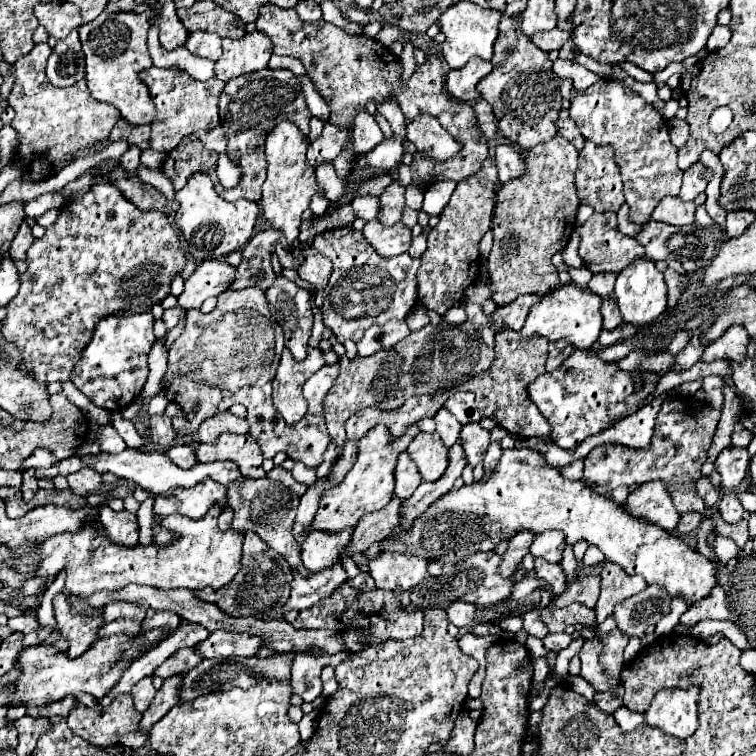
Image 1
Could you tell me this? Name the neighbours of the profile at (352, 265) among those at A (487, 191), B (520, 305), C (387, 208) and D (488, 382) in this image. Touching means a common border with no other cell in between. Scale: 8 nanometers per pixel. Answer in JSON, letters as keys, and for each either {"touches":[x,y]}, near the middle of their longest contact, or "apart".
{"A":{"touches":[416,279]},"B":"apart","C":"apart","D":"apart"}

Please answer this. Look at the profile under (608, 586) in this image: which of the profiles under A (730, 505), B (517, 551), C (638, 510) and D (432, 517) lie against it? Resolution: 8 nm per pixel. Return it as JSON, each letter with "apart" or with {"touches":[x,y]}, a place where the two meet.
{"A":"apart","B":"apart","C":"apart","D":{"touches":[625,572]}}

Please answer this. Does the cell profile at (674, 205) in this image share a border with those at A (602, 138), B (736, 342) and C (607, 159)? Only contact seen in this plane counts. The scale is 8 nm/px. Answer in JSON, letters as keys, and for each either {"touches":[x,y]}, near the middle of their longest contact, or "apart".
{"A":{"touches":[659,202]},"B":"apart","C":"apart"}

